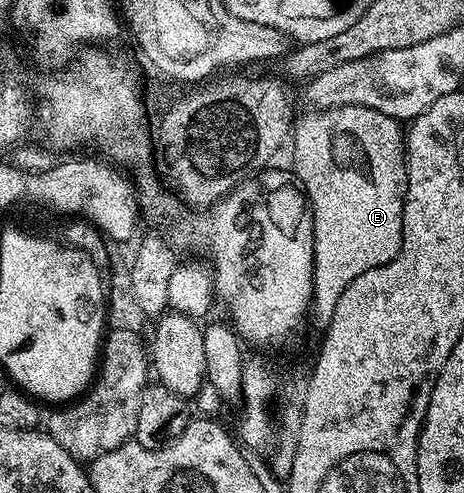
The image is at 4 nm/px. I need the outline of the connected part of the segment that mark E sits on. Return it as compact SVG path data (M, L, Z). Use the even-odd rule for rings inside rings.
M335 106L332 110L320 112L305 112L296 119L291 131L291 146L293 142L293 162L295 167L295 177L305 192L309 213L313 220L313 278L312 278L312 300L310 302L309 318L317 331L323 332L329 326L331 316L335 312L335 304L338 303L339 296L346 290L347 285L363 272L370 271L371 268L381 267L389 263L399 252L402 246L402 214L405 203L405 183L407 181L407 151L403 141L403 130L392 118L385 118L383 112L372 110L366 106Z

